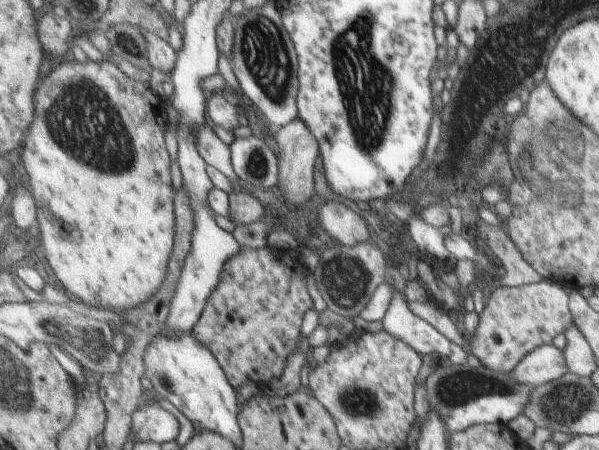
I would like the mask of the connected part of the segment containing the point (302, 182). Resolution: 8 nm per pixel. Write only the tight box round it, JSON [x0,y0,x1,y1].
[273,118,318,208]

